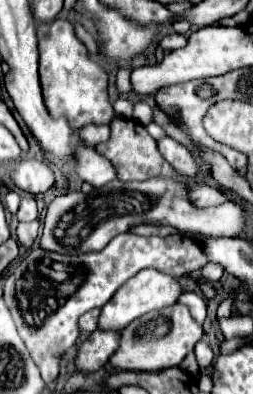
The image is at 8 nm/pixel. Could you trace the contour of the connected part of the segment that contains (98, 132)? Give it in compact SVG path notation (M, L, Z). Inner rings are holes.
M87 125L79 133L79 137L83 141L87 141L89 147L95 147L95 145L99 145L99 143L103 143L103 141L109 139L109 125L99 125L99 127L97 125Z

